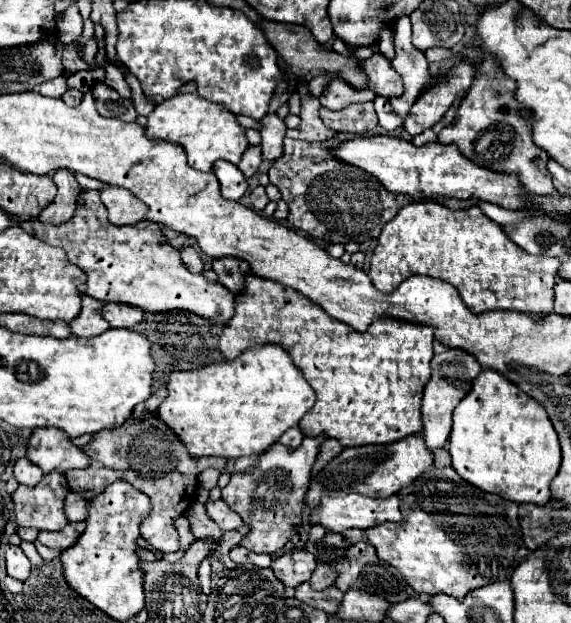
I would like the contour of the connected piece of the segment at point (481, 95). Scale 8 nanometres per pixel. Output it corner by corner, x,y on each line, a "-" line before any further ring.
489,52
485,54
485,62
477,68
475,80
471,84
469,94
463,98
461,106
457,108
457,116
451,124
447,124
439,134
441,144
457,144
463,156
483,168
491,168
497,172
515,172
519,174
523,186
537,196
547,196
555,192
551,184
551,176
547,172
549,154
539,148
533,138
533,122
529,110
523,110
523,104
515,100
517,84
511,80
493,60

